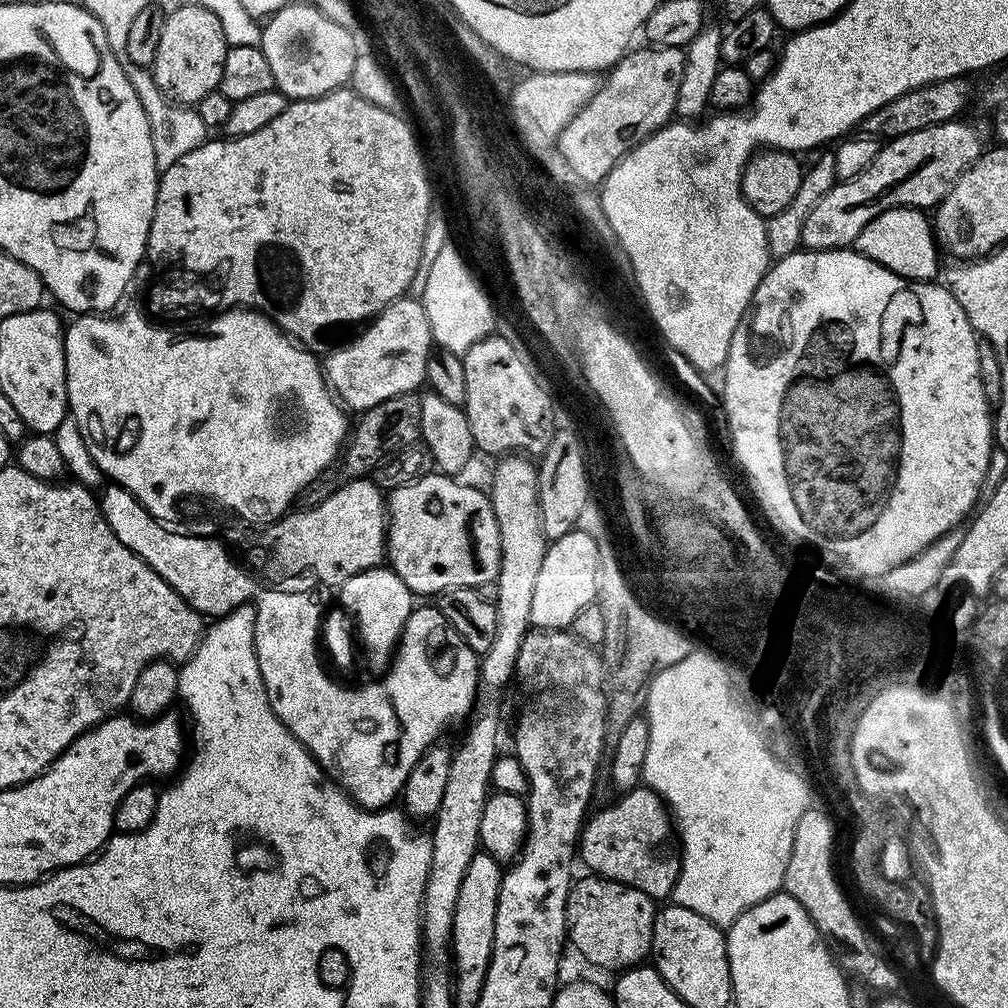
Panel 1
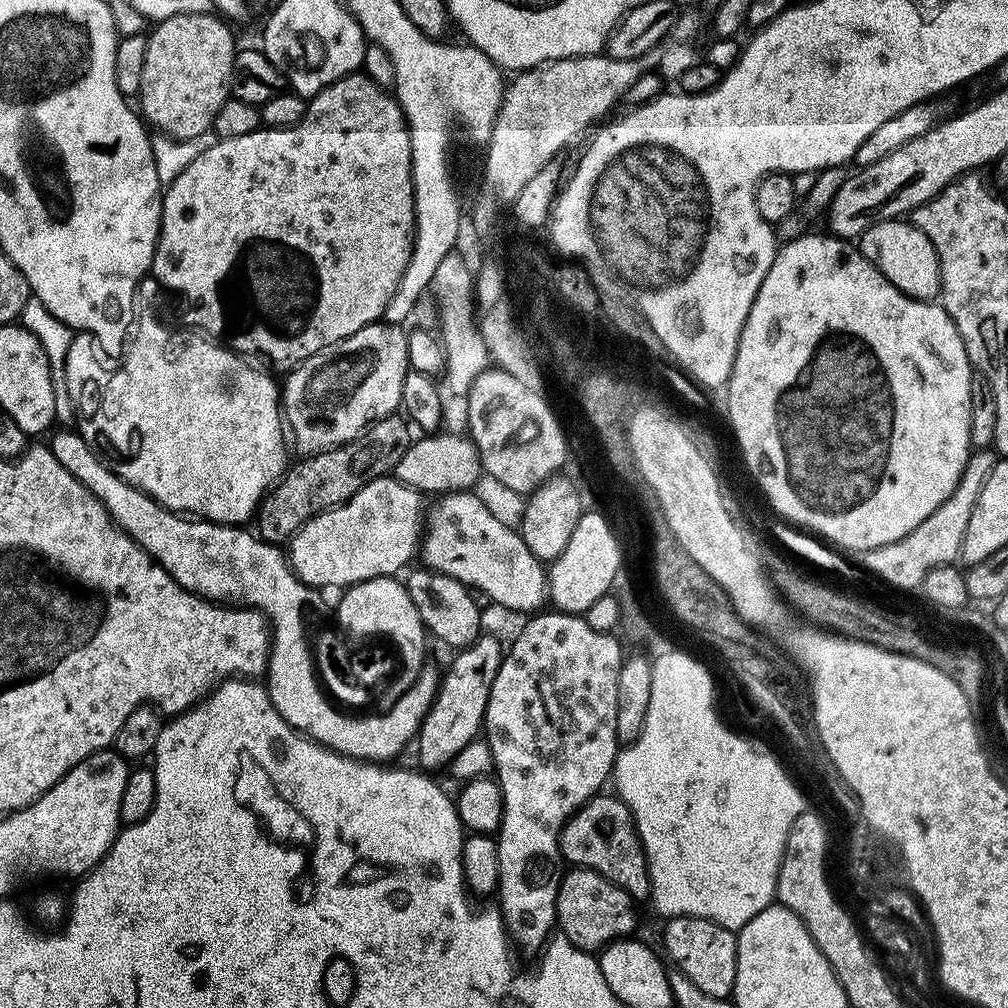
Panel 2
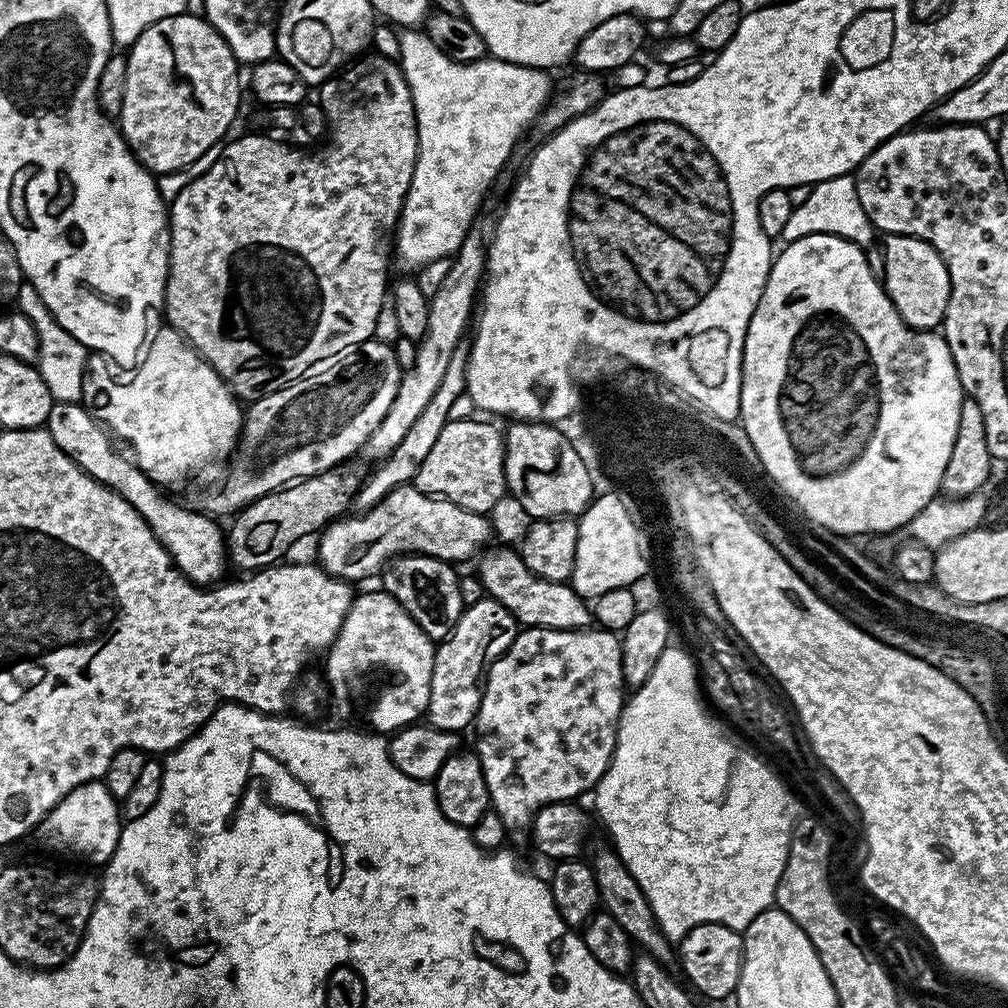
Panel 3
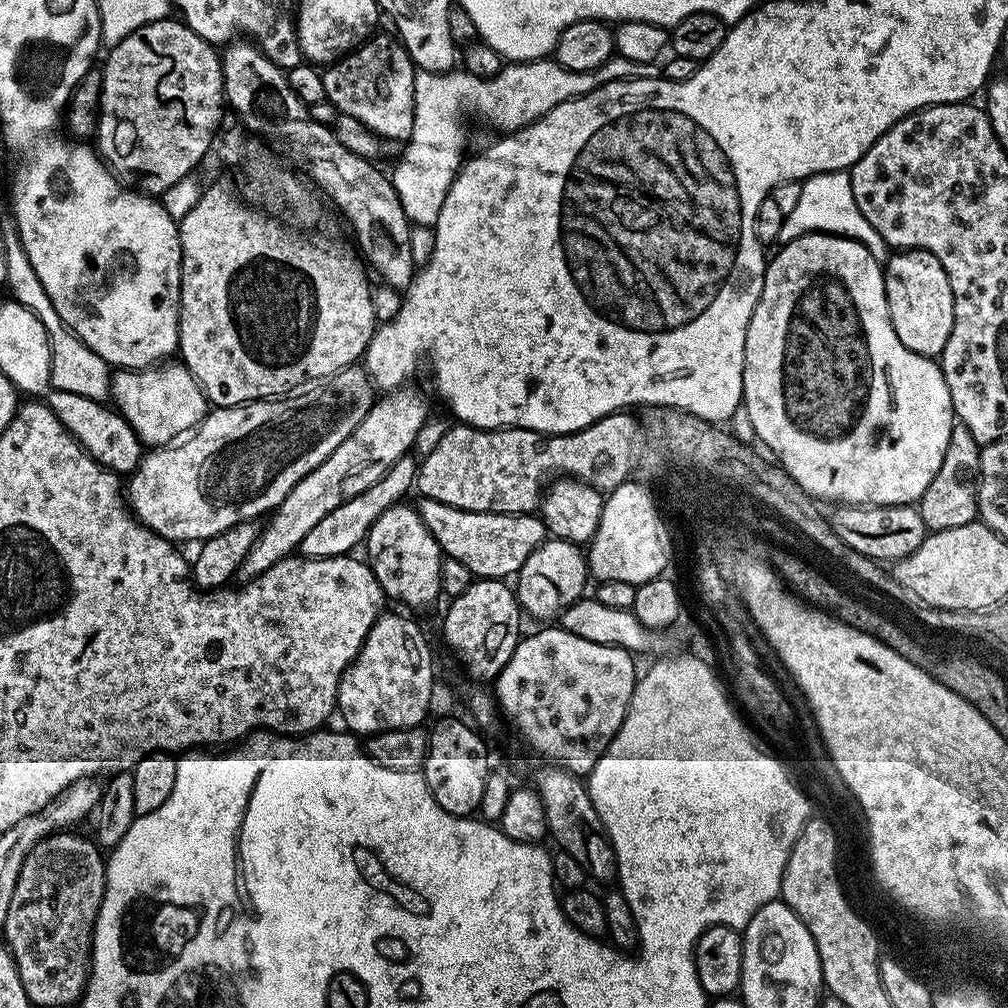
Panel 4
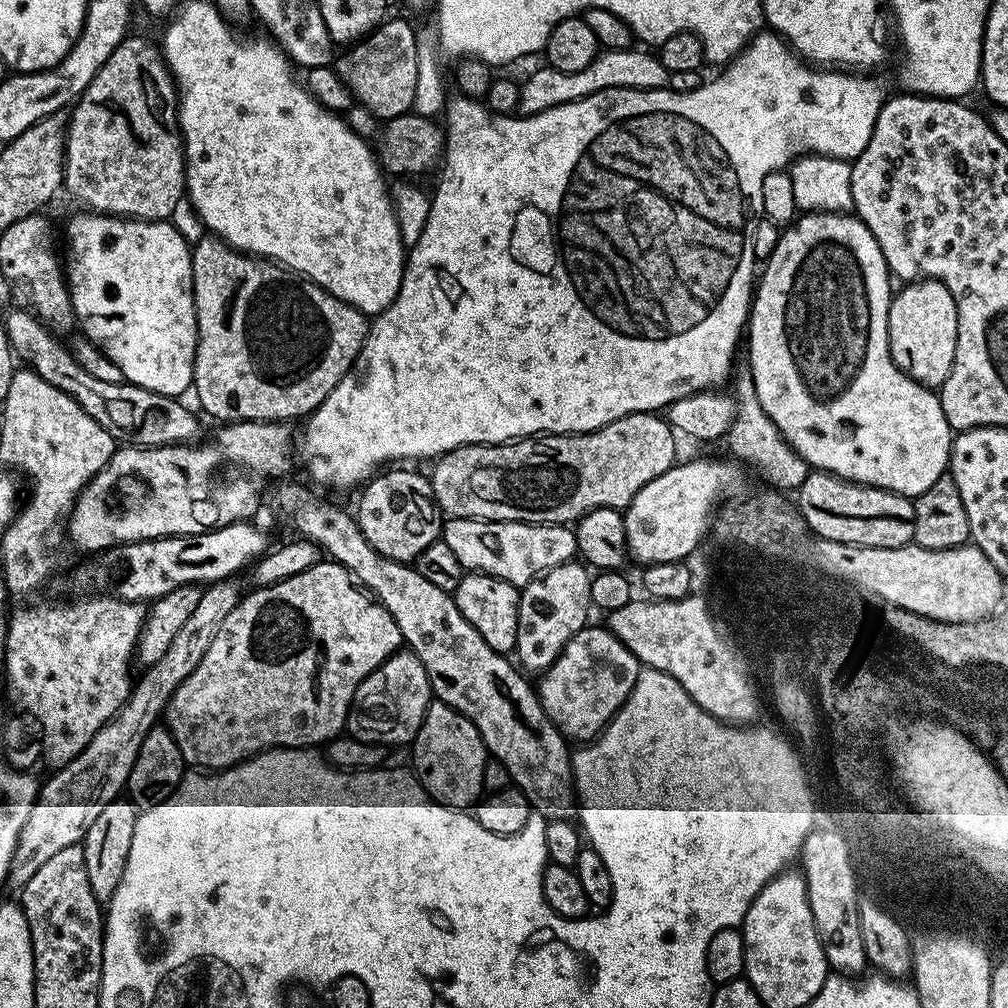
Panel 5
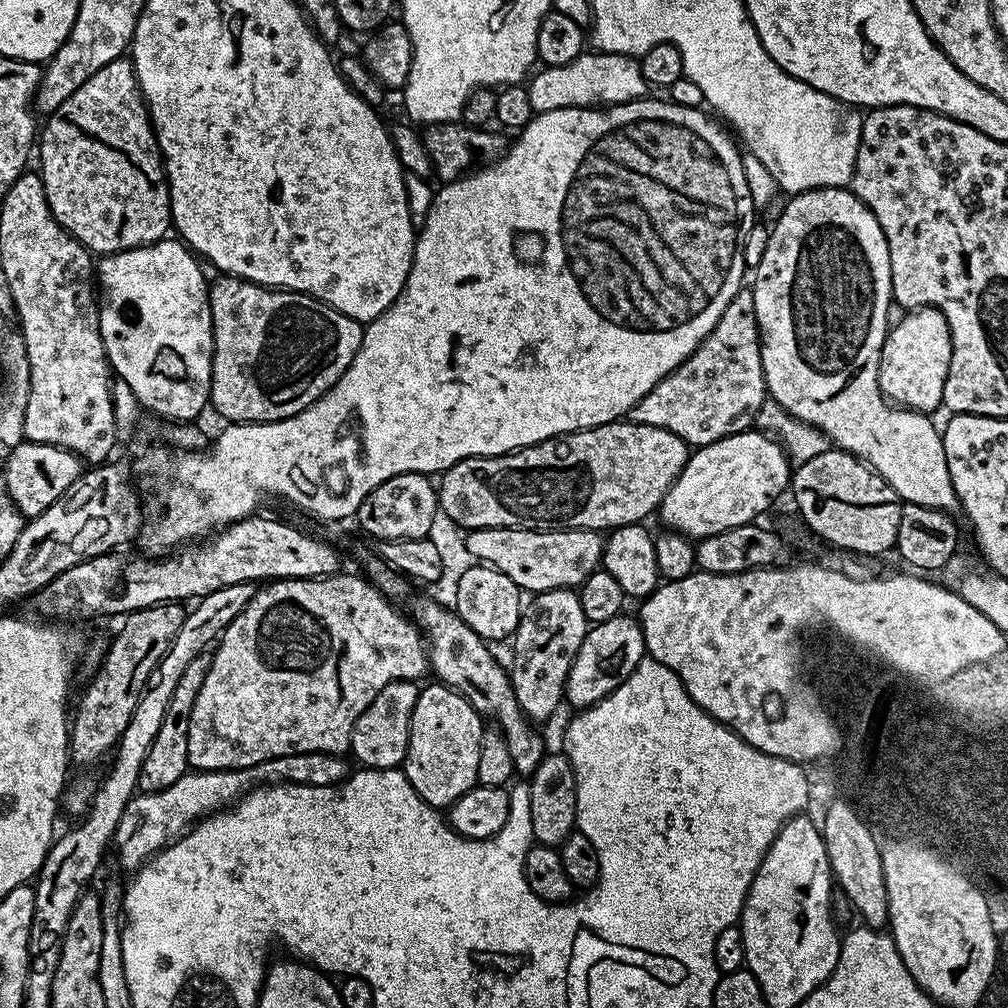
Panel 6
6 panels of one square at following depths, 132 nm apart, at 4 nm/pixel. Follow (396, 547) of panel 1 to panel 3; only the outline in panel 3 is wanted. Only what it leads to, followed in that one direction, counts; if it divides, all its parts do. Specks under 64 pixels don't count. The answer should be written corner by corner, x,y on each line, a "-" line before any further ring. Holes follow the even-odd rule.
508,546
497,547
485,551
479,557
481,560
478,575
484,584
485,593
502,606
506,606
517,625
554,630
584,630
593,623
589,601
578,595
571,583
543,580
524,565
519,551

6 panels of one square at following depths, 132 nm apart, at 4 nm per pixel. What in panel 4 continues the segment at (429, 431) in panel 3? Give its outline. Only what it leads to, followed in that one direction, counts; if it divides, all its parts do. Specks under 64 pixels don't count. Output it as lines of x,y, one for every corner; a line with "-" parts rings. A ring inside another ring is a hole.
411,455
403,456
398,462
394,462
394,466
390,466
388,473
378,482
374,482
374,486
350,498
342,506
330,510
330,514
326,514
326,518
322,518
322,522
318,522
318,526
314,526
314,530
310,530
306,538
302,538
298,549
299,555
304,558
346,556
356,550
352,548
358,547
359,544
361,547
367,541
372,523
392,505
401,503
407,497
404,495
408,491
413,491
417,471
417,461

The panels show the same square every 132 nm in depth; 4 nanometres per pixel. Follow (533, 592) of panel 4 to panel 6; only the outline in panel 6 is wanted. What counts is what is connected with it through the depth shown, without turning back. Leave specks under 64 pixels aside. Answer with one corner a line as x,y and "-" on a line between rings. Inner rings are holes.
555,588
554,590
550,590
549,592
537,592
535,595
531,597
532,605
525,607
523,609
520,625
516,627
516,635
511,637
510,645
512,644
512,668
510,664
510,675
512,677
512,689
514,690
514,694
518,698
518,704
520,709
524,711
525,716
528,717
529,720
533,722
541,722
540,720
548,720
552,715
555,714
556,711
560,708
560,703
563,705
565,703
566,697
564,695
564,683
566,682
566,678
570,674
570,668
572,663
574,662
574,658
578,654
578,650
582,646
582,642
584,641
584,636
589,630
588,619
586,618
586,614
582,614
582,602
580,601
579,595
571,588

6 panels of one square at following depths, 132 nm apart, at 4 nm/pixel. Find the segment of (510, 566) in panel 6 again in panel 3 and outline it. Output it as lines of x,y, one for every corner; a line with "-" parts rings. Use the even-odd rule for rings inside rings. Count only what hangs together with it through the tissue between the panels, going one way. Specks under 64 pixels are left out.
415,483
403,484
390,490
390,494
386,494
386,498
382,498
373,508
356,514
360,516
352,515
348,514
339,520
332,521
318,536
320,539
319,567
332,576
349,582
364,580
367,576
374,575
376,571
377,575
389,561
401,554
433,556
449,562
468,560
472,555
475,557
483,553
489,547
488,539
492,540
494,536
487,515
471,512
454,502
441,500
438,496
422,494
422,490
418,490

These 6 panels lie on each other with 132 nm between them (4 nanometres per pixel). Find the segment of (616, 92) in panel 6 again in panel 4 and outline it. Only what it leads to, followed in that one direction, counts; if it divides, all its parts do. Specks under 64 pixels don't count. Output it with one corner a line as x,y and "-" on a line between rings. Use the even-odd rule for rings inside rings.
616,56
603,64
601,68
586,70
585,72
571,72
566,70
555,59
530,60
527,62
512,62
504,66
496,76
484,79
474,76
465,70
449,70
447,72
417,71
414,82
414,126
412,137
403,145
404,160
396,164
396,169
391,169
390,179
400,196
402,210
406,218
413,225
435,225
438,214
442,210
442,202
446,202
446,194
454,182
456,173
460,171
465,159
464,153
464,115
467,112
477,112
492,128
497,128
497,133
511,134
523,128
526,124
534,123
542,118
554,106
572,99
573,96
585,96
611,80
638,80
653,75
652,64
630,62
626,58

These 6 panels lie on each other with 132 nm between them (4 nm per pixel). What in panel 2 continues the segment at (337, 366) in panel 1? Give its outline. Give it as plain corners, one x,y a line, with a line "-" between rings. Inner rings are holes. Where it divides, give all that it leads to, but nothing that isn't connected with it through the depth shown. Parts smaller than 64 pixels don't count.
387,322
368,324
350,334
350,338
314,354
297,368
291,369
287,373
288,381
282,384
282,420
291,447
296,447
300,454
315,454
349,444
362,435
369,424
393,415
401,407
403,382
408,370
408,332

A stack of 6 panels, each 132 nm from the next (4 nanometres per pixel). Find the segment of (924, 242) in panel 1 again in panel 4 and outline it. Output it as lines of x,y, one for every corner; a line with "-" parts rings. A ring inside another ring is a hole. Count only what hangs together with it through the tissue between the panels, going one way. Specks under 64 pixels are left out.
922,248
896,250
889,255
882,271
886,306
890,322
894,326
894,334
898,334
898,342
902,342
906,350
914,350
914,354
939,358
944,352
946,342
950,342
950,330
954,326
954,294
942,262
938,262
934,254
925,252

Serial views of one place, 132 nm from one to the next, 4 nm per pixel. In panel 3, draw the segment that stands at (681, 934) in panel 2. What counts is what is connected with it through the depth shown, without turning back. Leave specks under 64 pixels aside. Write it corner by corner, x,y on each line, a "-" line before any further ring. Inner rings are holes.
721,924
694,926
678,942
678,964
684,971
683,979
701,997
708,1000
724,1000
733,995
740,981
740,971
744,961
744,937
737,929

